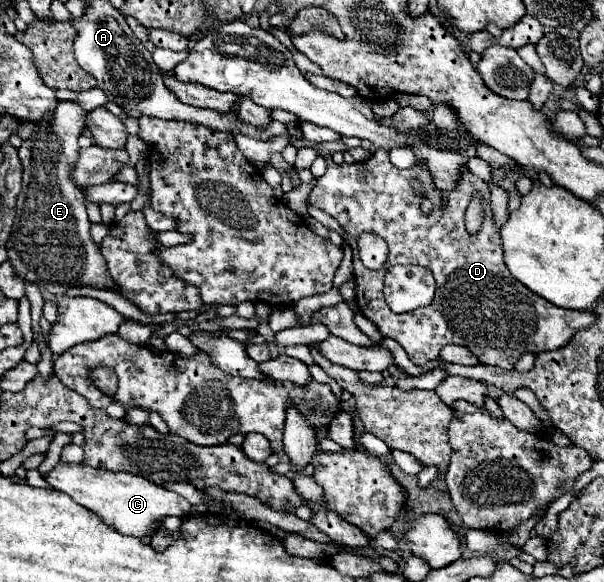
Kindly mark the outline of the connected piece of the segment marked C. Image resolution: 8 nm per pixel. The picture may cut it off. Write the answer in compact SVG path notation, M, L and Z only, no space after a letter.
M59 462L51 472L43 474L43 478L45 482L49 482L53 490L69 494L79 506L97 514L109 528L127 536L145 538L155 528L155 522L159 522L161 518L165 516L185 518L191 514L191 504L183 496L165 490L145 480L143 476L127 472L109 472L109 470L89 468L85 464Z

